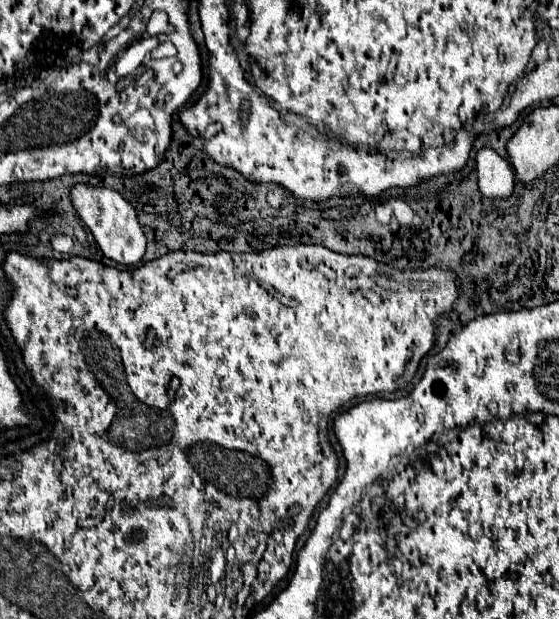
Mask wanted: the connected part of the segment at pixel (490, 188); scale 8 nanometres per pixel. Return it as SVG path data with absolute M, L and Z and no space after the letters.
M482 147L476 155L478 185L486 197L508 197L514 189L514 173L504 157L492 147Z

